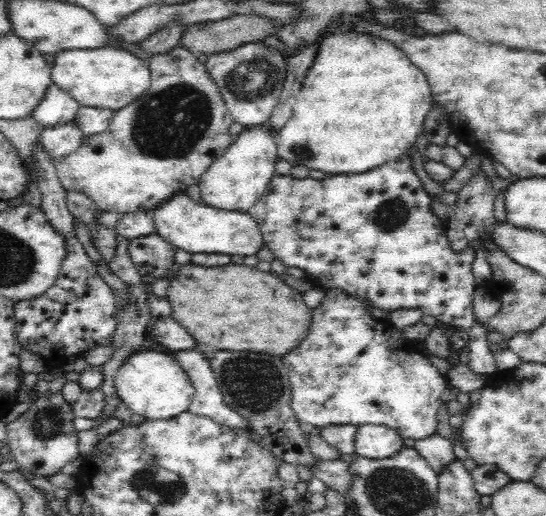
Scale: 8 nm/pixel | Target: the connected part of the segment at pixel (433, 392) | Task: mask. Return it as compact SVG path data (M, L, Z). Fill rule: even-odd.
M331 286L325 289L325 296L318 307L313 310L311 325L306 337L303 337L299 347L291 349L289 355L283 355L281 363L287 368L291 388L290 406L295 412L296 418L301 425L313 426L314 428L326 428L327 425L348 425L355 427L363 424L384 425L395 429L402 438L425 439L437 434L437 409L442 404L440 397L448 388L449 383L446 376L441 374L431 364L426 356L421 354L416 347L415 341L407 340L402 332L393 327L388 320L376 320L364 309L363 301L351 295L347 295L341 288Z

